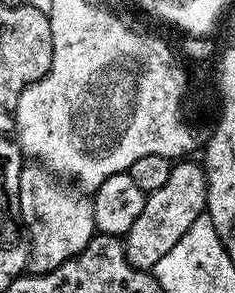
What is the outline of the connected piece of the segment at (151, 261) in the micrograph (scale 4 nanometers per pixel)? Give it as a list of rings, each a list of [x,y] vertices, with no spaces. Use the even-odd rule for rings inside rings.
[[[181,159],[174,164],[171,175],[167,178],[167,183],[159,187],[159,191],[148,194],[143,203],[143,211],[139,214],[139,219],[135,219],[135,224],[131,231],[125,234],[125,254],[131,263],[131,267],[152,271],[155,263],[187,235],[187,227],[195,223],[205,212],[205,200],[207,199],[207,179],[204,168],[197,165],[193,159]]]

